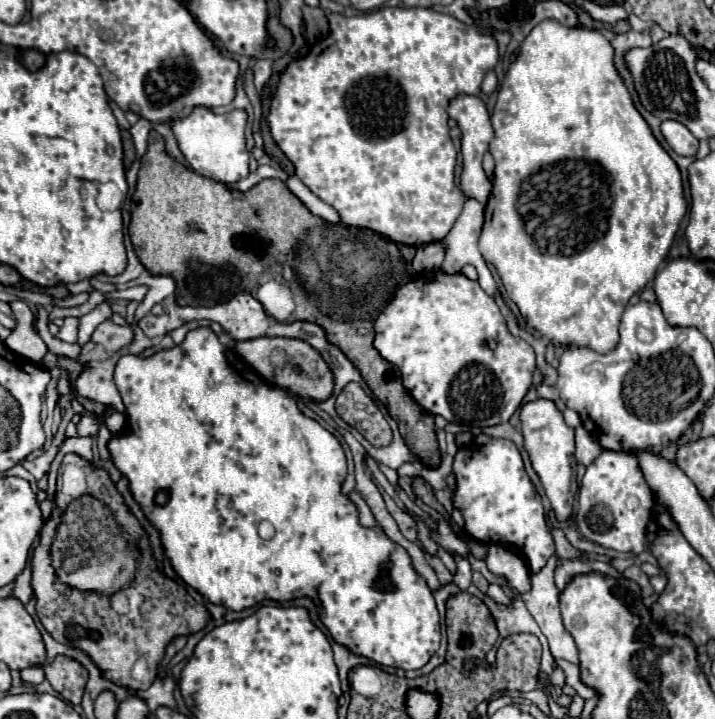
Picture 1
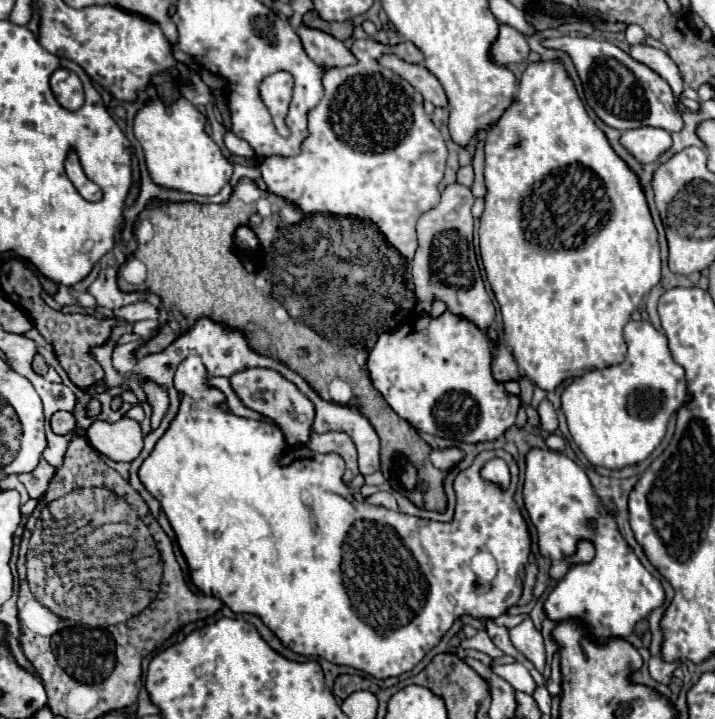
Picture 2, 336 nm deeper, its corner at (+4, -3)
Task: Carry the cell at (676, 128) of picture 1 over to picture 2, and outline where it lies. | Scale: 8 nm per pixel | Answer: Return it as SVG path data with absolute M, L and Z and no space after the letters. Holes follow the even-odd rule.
M638 127L624 131L620 141L640 163L652 163L672 147L672 135L656 127Z

